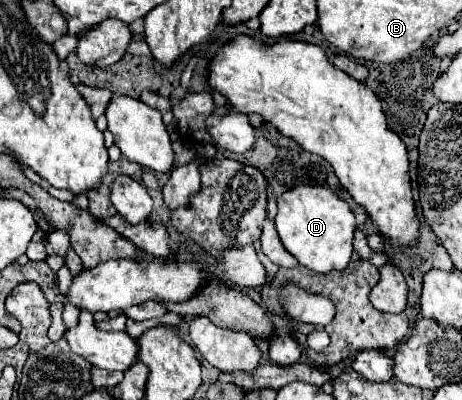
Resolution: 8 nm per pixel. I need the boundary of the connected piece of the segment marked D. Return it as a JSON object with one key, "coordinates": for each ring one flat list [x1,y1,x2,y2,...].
{"coordinates":[[298,185,298,187,292,187,290,191,286,191,278,197,276,231,280,235,280,241,300,261,300,265,304,265,308,269,314,269,318,273,328,273,328,271,334,271,334,269,342,271,344,267,348,267,350,257,352,257,352,241,354,241,356,229,358,229,358,223,356,223,354,213,350,211,350,205,326,187]]}

